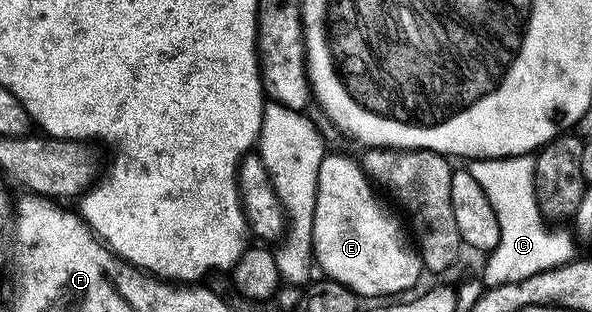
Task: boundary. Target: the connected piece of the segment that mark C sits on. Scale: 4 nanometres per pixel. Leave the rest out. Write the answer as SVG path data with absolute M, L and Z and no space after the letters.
M533 154L514 158L474 158L467 169L475 176L479 188L487 192L487 200L491 200L491 208L495 208L495 220L499 220L499 244L485 262L483 281L486 287L527 280L527 276L535 276L535 272L574 261L572 236L561 230L565 228L550 228L541 216L535 184L537 159Z

